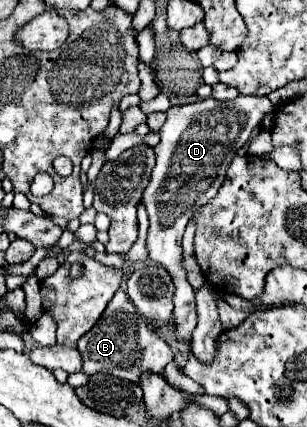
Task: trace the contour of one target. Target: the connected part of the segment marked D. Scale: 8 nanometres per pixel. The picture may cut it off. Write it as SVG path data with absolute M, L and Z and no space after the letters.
M237 96L233 100L225 100L215 104L215 98L207 98L195 104L185 104L185 106L171 106L167 110L167 122L161 128L161 142L155 146L155 156L157 156L157 164L151 172L151 180L149 186L143 192L143 202L147 206L149 212L149 232L147 232L147 252L149 252L149 260L155 264L161 264L171 276L173 276L173 284L175 284L175 296L173 296L173 304L175 304L175 338L179 342L191 344L191 336L193 336L193 328L197 326L197 312L195 312L195 292L187 280L187 270L183 268L183 248L181 248L181 238L185 232L185 226L189 222L189 218L197 212L197 208L201 208L203 204L207 204L211 198L215 198L217 190L221 188L221 182L225 178L225 170L231 164L231 160L237 154L237 148L241 148L251 132L261 124L263 116L273 110L273 102L267 96Z

